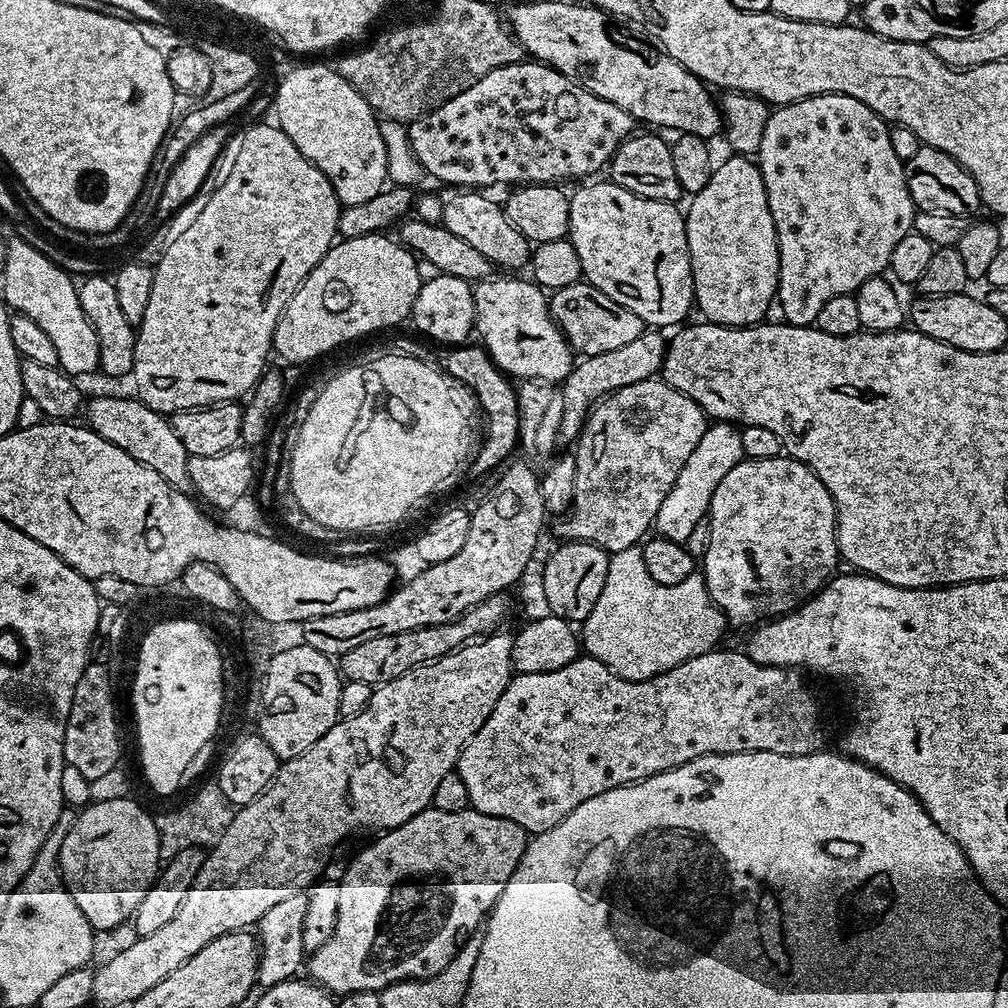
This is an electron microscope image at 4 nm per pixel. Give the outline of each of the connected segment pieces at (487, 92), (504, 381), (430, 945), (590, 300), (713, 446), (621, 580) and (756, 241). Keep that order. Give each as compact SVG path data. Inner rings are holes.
M521 62L502 66L498 70L490 70L486 78L474 82L462 94L450 98L442 106L435 108L430 114L426 114L422 119L407 125L408 145L412 148L412 153L418 158L420 165L424 167L425 173L429 177L441 180L444 184L457 184L455 187L460 190L492 190L495 184L512 184L508 186L523 186L525 184L554 184L563 185L563 180L580 180L592 178L595 172L605 171L606 165L611 161L613 154L618 150L618 146L634 132L634 121L622 106L614 106L614 102L606 102L606 98L598 98L590 94L582 85L575 84L570 78L563 76L556 68L549 68L547 64L539 62Z
M465 342L453 347L449 351L452 353L445 358L444 364L442 363L442 368L453 381L461 380L476 395L476 400L480 403L481 410L484 411L484 420L488 423L488 437L485 438L484 445L480 449L478 449L479 447L475 449L470 460L473 477L479 478L488 473L495 473L509 459L507 456L515 448L518 448L520 439L520 402L513 381L505 373L501 372L500 367L495 364L492 356L483 346L473 344L472 342Z
M429 806L426 810L414 814L414 818L410 818L410 822L397 828L389 828L377 836L380 837L373 844L366 845L349 862L344 877L339 877L338 918L334 922L334 930L327 942L317 952L311 953L306 960L307 975L320 987L326 989L329 994L335 994L337 997L362 990L381 993L390 985L403 980L425 980L426 978L434 978L434 974L442 974L442 970L446 970L446 966L450 966L454 954L458 954L461 946L470 937L477 935L478 929L485 923L488 913L495 907L498 898L504 895L506 882L510 882L514 870L525 859L530 839L529 833L525 832L522 826L518 826L518 822L510 822L506 818L494 818L490 814L482 814L477 808L471 806L453 812Z
M587 282L571 284L555 289L550 296L552 320L560 327L560 333L568 340L573 353L581 357L602 354L606 350L615 350L626 346L638 334L646 331L646 325L634 310L626 310L626 306L618 306L614 298L606 298L602 290Z
M731 422L709 423L706 434L702 434L698 446L694 446L694 454L686 458L682 474L678 474L674 486L670 486L670 494L666 494L666 499L662 501L656 515L655 535L687 545L696 527L705 523L714 490L718 490L718 482L722 482L722 478L726 478L726 474L730 474L730 470L734 470L734 466L738 466L743 459L741 429Z
M637 546L609 555L606 586L602 586L602 594L598 594L594 610L590 610L590 614L582 621L582 648L614 674L627 680L645 680L690 658L713 651L719 645L716 643L724 636L724 624L726 617L710 598L706 582L699 571L692 572L690 578L682 578L682 582L674 586L654 582L654 578L650 578L650 570L646 570L643 547Z
M739 154L729 155L729 160L724 160L713 167L710 174L710 182L702 186L689 200L692 200L686 207L684 217L684 229L686 230L686 242L688 243L688 253L690 254L690 270L692 271L692 295L695 307L700 308L700 312L705 321L709 324L724 324L727 328L750 328L754 324L759 324L765 319L768 307L773 307L776 300L776 291L780 281L780 255L778 254L778 238L776 237L776 227L774 218L770 214L770 202L766 198L766 186L760 173L759 163L755 159Z

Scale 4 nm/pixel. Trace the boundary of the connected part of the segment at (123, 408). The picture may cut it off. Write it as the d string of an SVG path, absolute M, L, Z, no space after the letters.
M96 396L93 400L91 397L86 404L87 427L106 438L106 442L126 450L130 458L162 474L162 478L166 478L166 482L179 492L188 492L192 487L188 473L189 454L178 439L178 434L174 434L171 419L163 412L150 410L150 406L143 404L140 399L129 396Z

